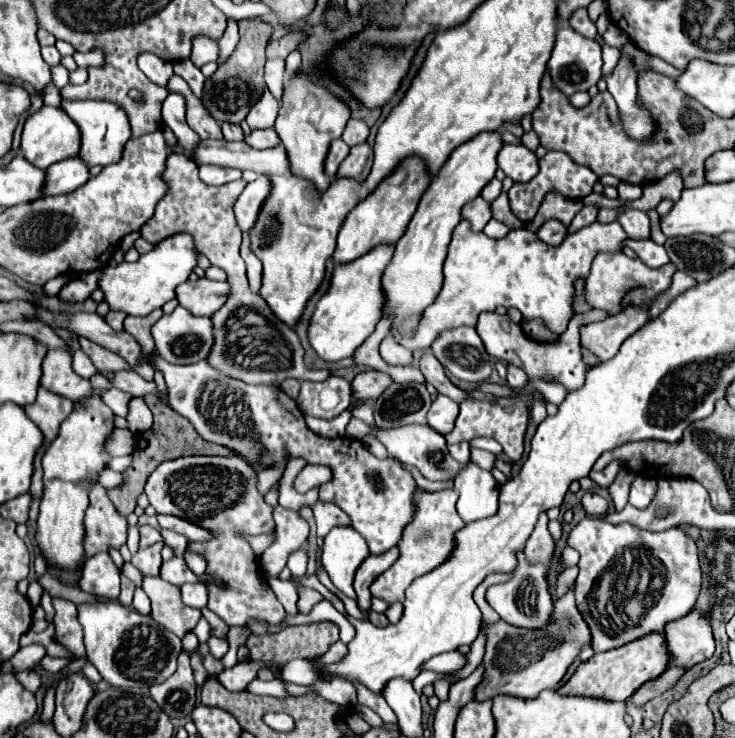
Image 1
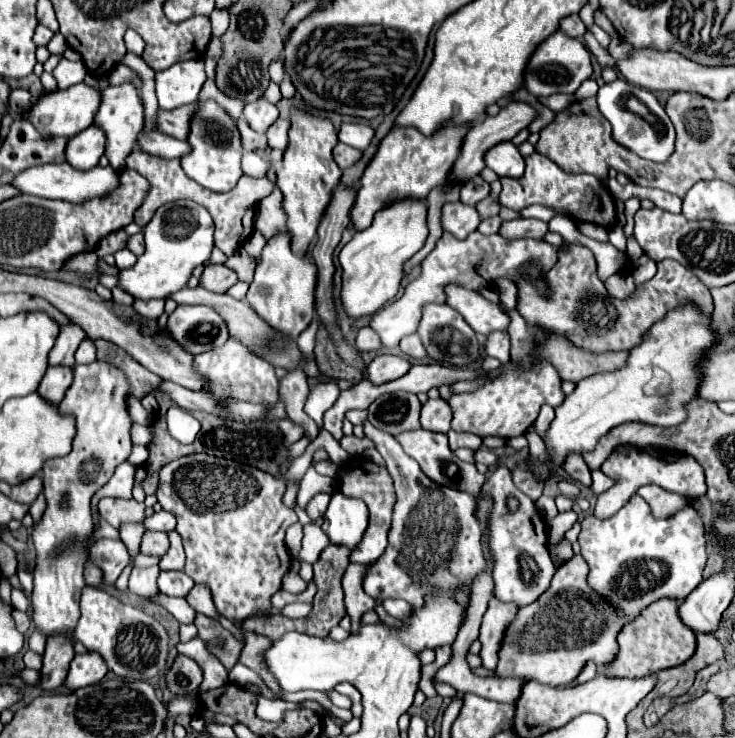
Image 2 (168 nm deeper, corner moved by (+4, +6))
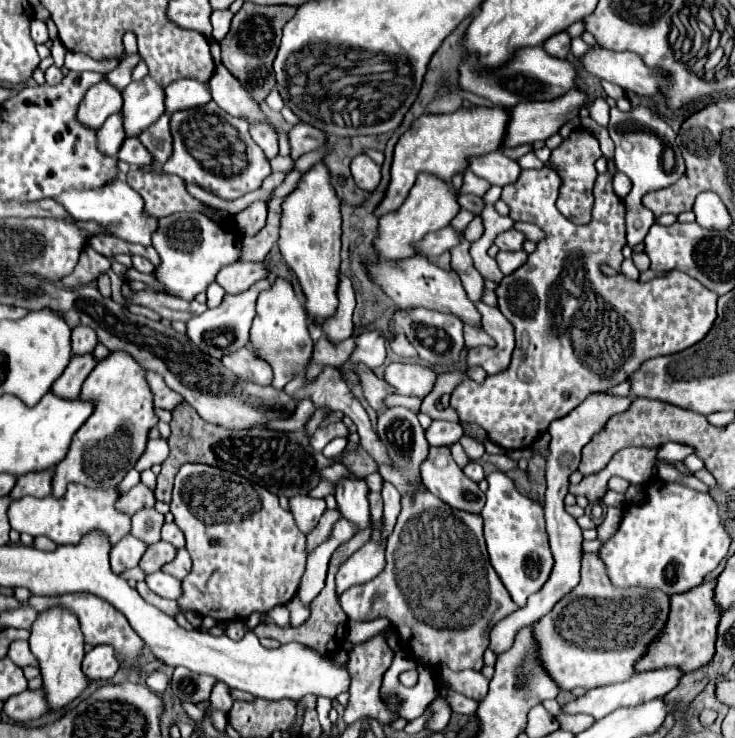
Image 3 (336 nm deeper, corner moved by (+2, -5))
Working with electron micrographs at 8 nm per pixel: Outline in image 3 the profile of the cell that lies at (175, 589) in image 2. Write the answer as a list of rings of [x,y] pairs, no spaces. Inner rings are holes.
[[[155,572],[147,576],[147,586],[159,594],[161,598],[169,598],[169,600],[179,600],[179,596],[183,594],[183,586],[179,580],[175,580],[175,576],[169,576],[165,572]]]

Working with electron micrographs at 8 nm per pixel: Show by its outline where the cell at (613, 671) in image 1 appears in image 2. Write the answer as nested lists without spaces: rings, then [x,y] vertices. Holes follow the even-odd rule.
[[[661,599],[643,609],[635,621],[627,623],[619,633],[619,653],[613,663],[605,667],[605,675],[609,677],[645,677],[649,673],[657,673],[661,669],[677,667],[693,657],[697,639],[695,631],[687,627],[679,617],[679,605],[683,601],[677,599]]]

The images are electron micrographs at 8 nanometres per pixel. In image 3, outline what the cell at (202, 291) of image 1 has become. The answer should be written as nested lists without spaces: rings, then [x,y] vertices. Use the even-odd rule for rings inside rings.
[[[235,262],[227,268],[221,268],[215,282],[227,292],[227,294],[239,294],[245,292],[249,286],[253,286],[257,280],[265,278],[265,266],[261,262]]]

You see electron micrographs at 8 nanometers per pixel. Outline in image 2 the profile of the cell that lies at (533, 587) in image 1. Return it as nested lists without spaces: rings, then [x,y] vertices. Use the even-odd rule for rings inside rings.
[[[499,465],[489,479],[483,483],[481,495],[491,497],[491,511],[487,519],[487,537],[485,545],[493,559],[493,581],[495,581],[495,597],[505,603],[517,603],[519,607],[525,607],[533,603],[551,583],[553,579],[553,563],[547,551],[547,525],[537,509],[535,501],[529,499],[525,493],[521,493],[513,481],[511,471],[503,465]],[[515,497],[519,501],[519,507],[511,511],[507,507],[507,499]]]

